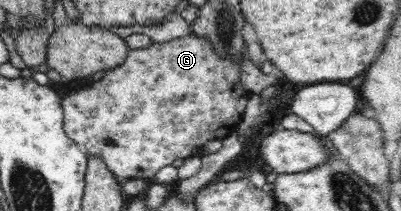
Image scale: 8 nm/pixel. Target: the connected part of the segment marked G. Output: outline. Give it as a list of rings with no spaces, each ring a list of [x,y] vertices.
[[[185,36],[164,43],[154,43],[148,48],[131,49],[125,63],[91,86],[61,97],[63,104],[63,127],[79,149],[89,156],[103,159],[114,177],[123,184],[125,179],[154,178],[164,165],[175,159],[199,155],[211,139],[223,139],[235,133],[245,111],[250,93],[240,85],[237,63],[221,59],[206,39]]]

